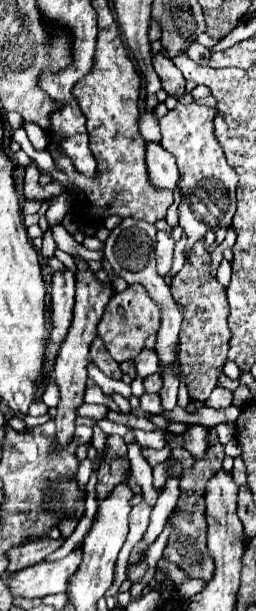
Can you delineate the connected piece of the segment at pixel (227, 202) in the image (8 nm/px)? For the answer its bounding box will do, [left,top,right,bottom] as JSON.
[159,102,237,258]

